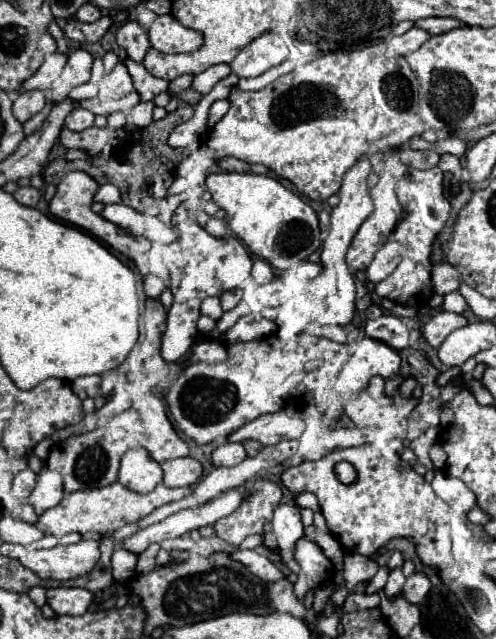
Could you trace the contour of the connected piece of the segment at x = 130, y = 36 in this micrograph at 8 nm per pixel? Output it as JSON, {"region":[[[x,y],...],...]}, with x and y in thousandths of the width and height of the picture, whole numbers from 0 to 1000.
{"region":[[[254,33],[234,52],[234,67],[246,70],[258,89],[266,89],[270,95],[286,95],[294,80],[302,77],[298,52],[278,33]]]}

